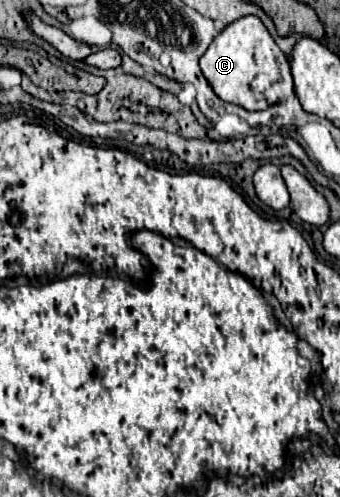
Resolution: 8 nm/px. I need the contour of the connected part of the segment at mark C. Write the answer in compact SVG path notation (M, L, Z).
M243 16L231 22L223 32L219 32L201 58L201 72L207 78L213 92L217 92L217 96L223 102L243 106L245 110L267 110L269 106L281 104L287 96L293 94L293 76L289 70L289 58L279 50L279 46L275 44L275 40L271 38L271 34L257 16Z

